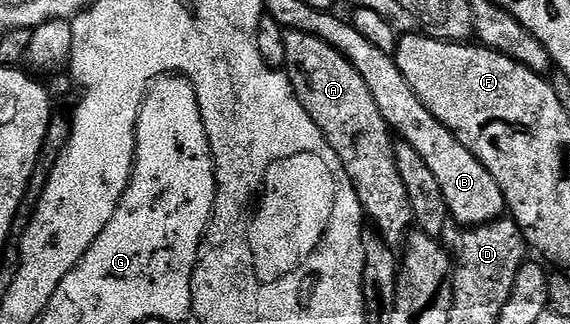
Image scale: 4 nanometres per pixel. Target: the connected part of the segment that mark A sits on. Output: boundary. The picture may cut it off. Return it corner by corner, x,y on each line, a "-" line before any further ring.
285,31
286,62
283,71
288,73
298,102
320,127
326,142
338,154
346,174
358,194
371,227
380,233
386,243
403,245
413,227
412,207
394,162
394,133
382,118
374,94
370,94
362,74
334,46
322,38
305,32

